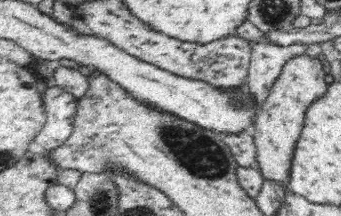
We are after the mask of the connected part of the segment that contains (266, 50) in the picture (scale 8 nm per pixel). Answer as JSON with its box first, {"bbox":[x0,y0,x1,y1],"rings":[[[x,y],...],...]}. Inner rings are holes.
{"bbox":[236,20,308,105],"rings":[[[248,20],[238,27],[236,35],[249,42],[251,59],[245,87],[261,105],[267,99],[283,66],[290,59],[305,54],[308,45],[275,45]]]}

